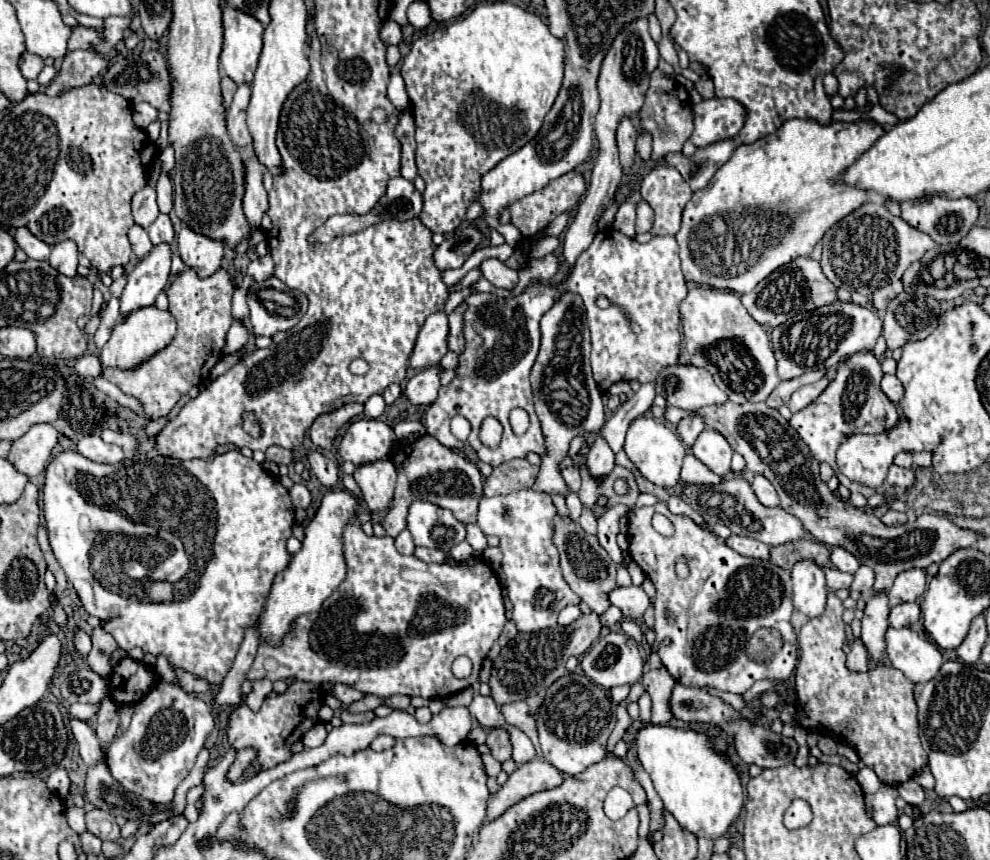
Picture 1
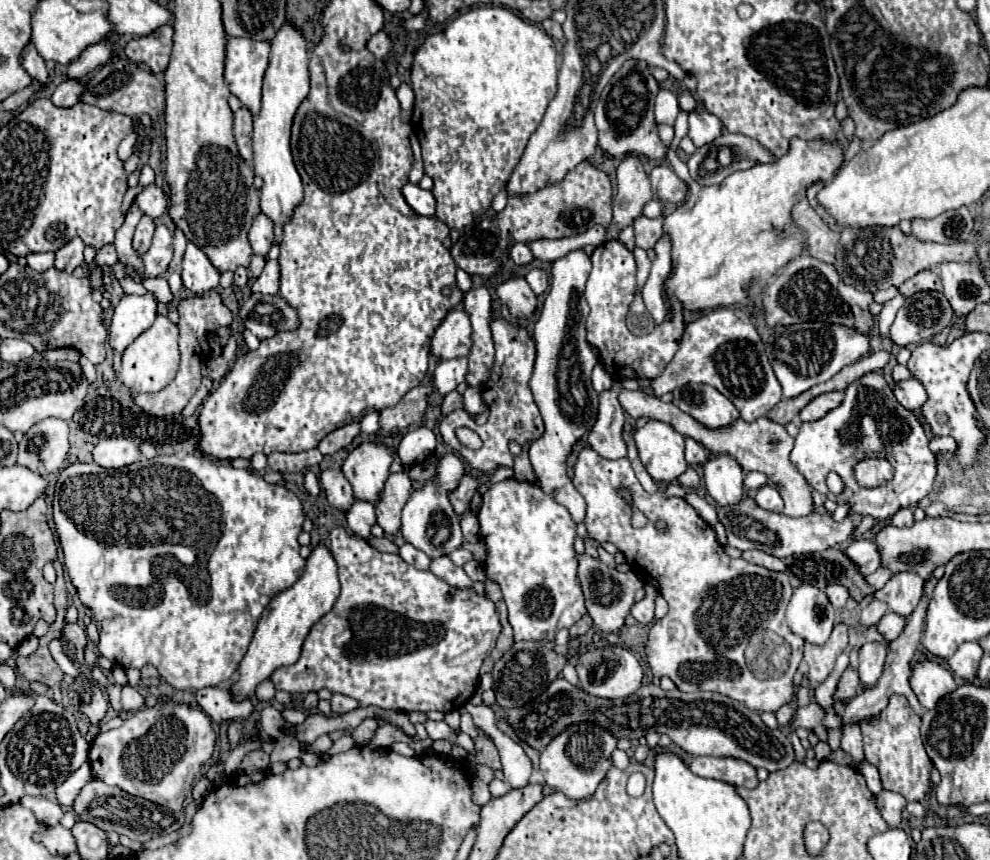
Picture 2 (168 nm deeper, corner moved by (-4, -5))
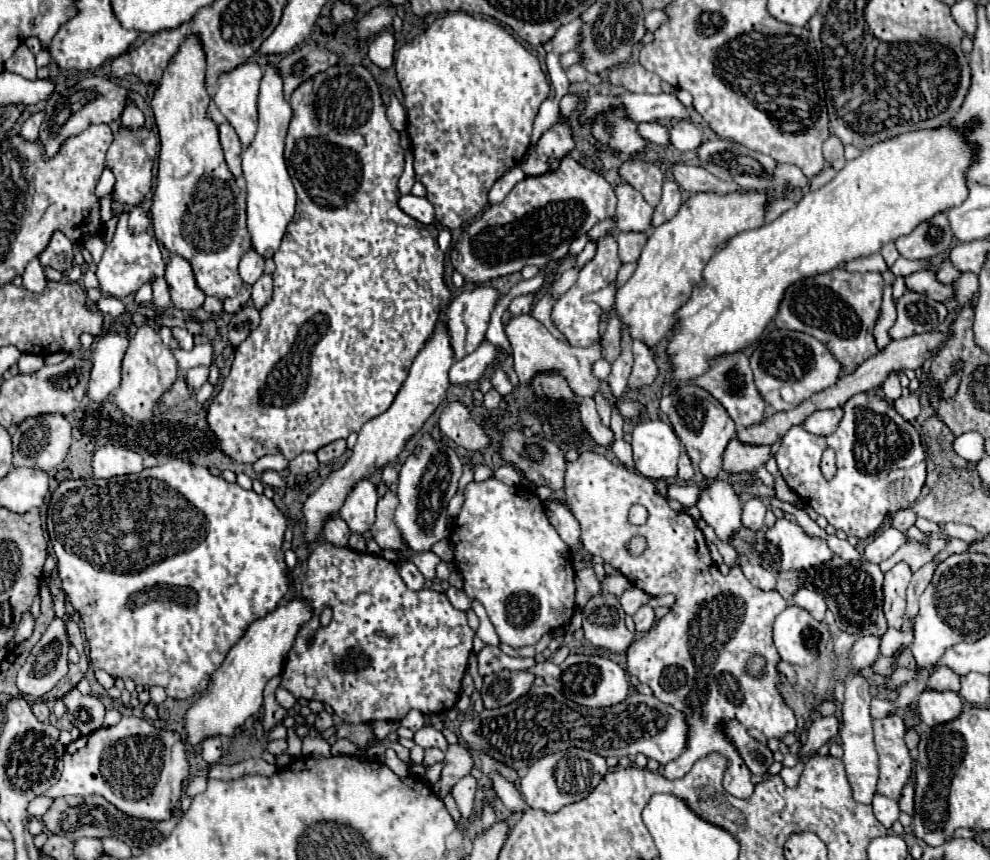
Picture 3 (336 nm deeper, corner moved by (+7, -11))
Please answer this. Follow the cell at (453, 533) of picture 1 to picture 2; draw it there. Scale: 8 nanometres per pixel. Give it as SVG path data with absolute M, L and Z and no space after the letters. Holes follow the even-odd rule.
M455 451L439 455L437 475L433 479L429 479L423 487L415 489L411 499L403 507L401 533L403 533L405 541L411 543L413 547L421 549L423 553L427 553L431 559L447 555L447 553L459 549L463 543L461 527L459 527L459 515L453 511L453 507L449 503L449 493L453 489L457 489L457 485L465 473L467 473L465 463Z

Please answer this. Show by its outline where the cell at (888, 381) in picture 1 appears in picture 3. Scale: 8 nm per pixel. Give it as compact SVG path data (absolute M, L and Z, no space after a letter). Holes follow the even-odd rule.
M904 393L902 397L898 397L894 401L894 409L906 419L906 421L912 421L918 417L920 413L920 399L914 395L914 393Z

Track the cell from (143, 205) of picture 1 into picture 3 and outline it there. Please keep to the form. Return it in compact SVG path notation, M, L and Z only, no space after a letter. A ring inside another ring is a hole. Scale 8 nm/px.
M124 127L118 129L114 143L110 145L110 149L106 153L106 167L110 167L116 177L112 199L116 199L120 203L128 203L128 205L140 205L146 199L146 195L152 187L152 165L154 165L156 149L158 149L158 139L152 131L148 131L148 129L128 131Z

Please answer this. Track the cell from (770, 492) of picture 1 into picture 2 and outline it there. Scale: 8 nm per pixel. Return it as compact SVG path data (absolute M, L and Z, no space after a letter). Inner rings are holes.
M765 485L761 489L757 489L757 495L755 495L755 501L761 509L767 509L767 511L775 511L775 513L781 513L783 511L783 499L779 495L779 491L771 485Z

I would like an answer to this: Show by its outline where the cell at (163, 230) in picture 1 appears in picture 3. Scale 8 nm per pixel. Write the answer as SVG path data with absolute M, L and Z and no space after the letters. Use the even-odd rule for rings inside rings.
M126 211L120 213L114 239L110 241L110 245L104 251L104 255L98 263L98 269L96 269L96 277L100 281L100 291L104 295L122 299L122 297L136 293L144 283L150 283L150 279L154 279L162 273L164 273L164 257L162 257L162 249L160 249L156 237L152 235L152 231L144 231L140 235L128 233L128 213Z

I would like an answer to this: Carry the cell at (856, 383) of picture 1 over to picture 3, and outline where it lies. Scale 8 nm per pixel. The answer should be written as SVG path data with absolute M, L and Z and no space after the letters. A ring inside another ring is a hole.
M876 393L852 395L844 405L844 417L832 435L812 435L794 425L782 437L782 445L774 457L784 481L794 493L800 495L800 499L804 499L818 515L826 517L832 527L842 529L858 539L870 537L888 515L894 515L894 511L908 509L918 499L926 479L926 453L922 449L918 431L912 427L912 423L902 419L886 399L878 397ZM828 447L836 453L836 475L830 481L826 481L820 471L820 459Z

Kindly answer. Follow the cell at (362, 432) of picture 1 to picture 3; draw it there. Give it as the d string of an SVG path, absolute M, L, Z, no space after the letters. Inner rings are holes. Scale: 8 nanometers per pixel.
M370 479L358 481L340 507L340 517L348 523L350 531L366 533L376 519L376 485Z

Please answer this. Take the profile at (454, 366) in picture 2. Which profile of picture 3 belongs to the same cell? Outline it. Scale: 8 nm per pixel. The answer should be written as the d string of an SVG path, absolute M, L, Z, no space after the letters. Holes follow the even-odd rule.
M484 341L474 353L470 353L464 359L452 363L450 373L448 373L450 383L452 385L460 385L460 383L478 381L484 375L486 367L490 363L494 363L496 357L498 357L498 347L488 343L488 341Z

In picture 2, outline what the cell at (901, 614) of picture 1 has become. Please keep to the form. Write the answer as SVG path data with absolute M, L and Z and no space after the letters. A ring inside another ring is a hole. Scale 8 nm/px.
M885 613L883 619L877 625L877 631L885 637L885 641L893 641L901 635L901 629L905 627L905 619L897 613Z

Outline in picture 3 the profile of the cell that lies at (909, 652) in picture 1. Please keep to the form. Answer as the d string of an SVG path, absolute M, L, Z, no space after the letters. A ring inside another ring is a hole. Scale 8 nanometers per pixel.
M924 689L918 695L916 701L920 721L928 727L934 727L934 723L946 723L946 719L954 719L958 711L962 711L962 699L954 691L936 691L936 689Z

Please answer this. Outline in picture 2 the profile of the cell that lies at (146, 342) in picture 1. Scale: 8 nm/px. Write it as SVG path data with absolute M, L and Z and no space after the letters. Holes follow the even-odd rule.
M159 315L145 333L141 333L121 355L121 365L117 371L117 379L131 389L131 393L153 393L161 391L169 381L173 381L179 369L179 329L169 317Z

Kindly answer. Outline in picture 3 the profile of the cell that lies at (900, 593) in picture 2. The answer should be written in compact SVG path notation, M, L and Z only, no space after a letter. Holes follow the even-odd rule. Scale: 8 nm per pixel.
M896 563L884 577L884 615L889 627L900 629L906 609L906 587L912 571L906 563Z

